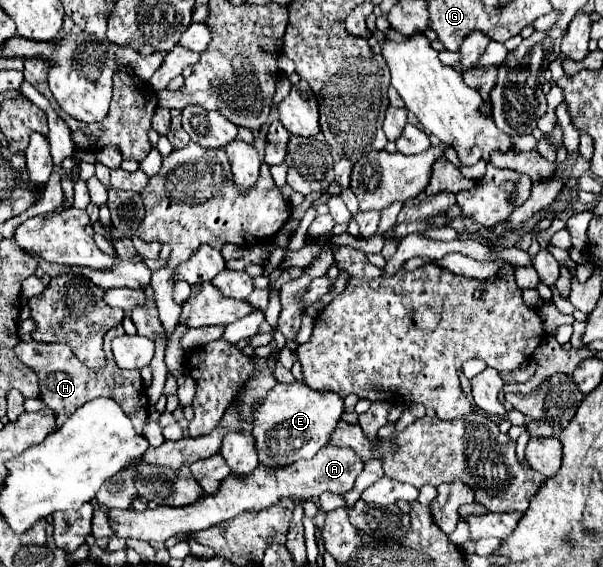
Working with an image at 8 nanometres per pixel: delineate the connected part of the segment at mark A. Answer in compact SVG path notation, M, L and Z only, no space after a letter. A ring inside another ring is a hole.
M327 445L319 455L313 459L299 459L285 467L263 467L261 463L255 467L249 475L229 475L221 481L219 489L213 495L203 495L195 503L183 505L183 507L163 507L157 505L155 509L145 511L123 511L123 509L111 509L109 511L109 523L115 529L117 537L135 537L143 541L157 541L165 543L169 537L179 533L195 533L213 525L219 525L227 519L233 519L241 513L261 511L265 507L271 507L281 497L289 499L317 499L323 491L333 493L345 493L353 489L355 477L363 471L363 459L351 451L341 449L335 445Z

